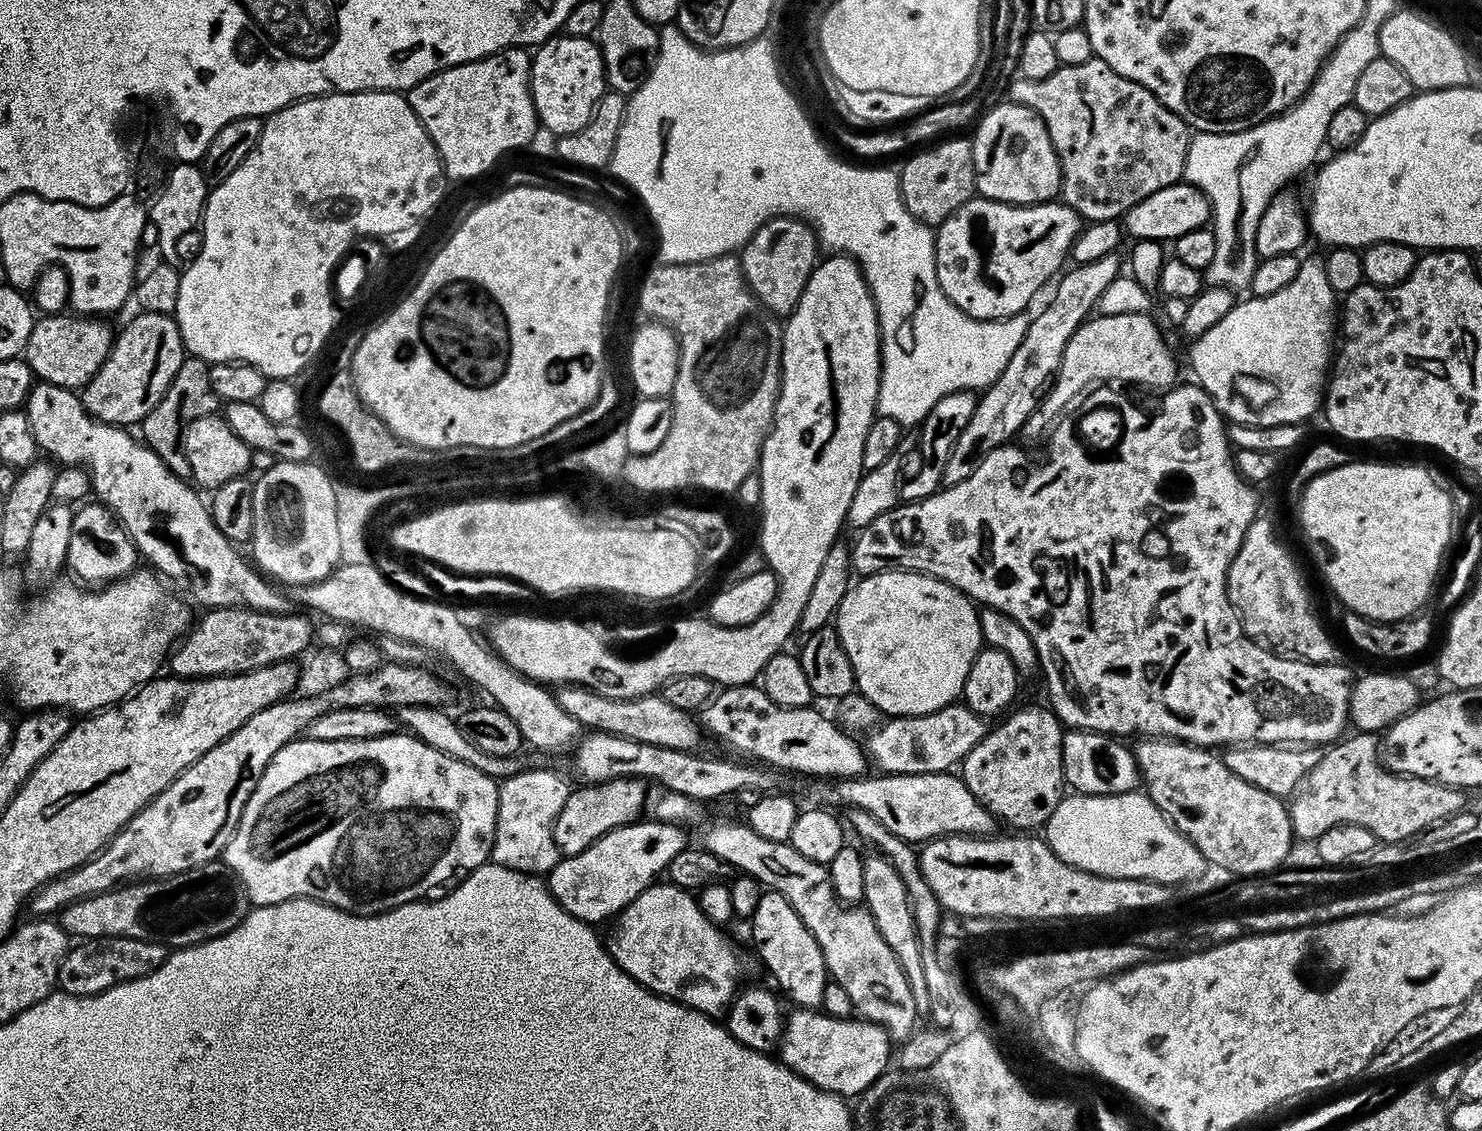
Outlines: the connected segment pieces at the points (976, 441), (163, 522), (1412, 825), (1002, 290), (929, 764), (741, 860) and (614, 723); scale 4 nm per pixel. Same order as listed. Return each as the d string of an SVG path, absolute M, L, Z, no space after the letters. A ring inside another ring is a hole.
M1111 252L1098 258L1098 262L1077 264L1071 269L1073 272L1065 271L1055 281L1056 289L1048 305L1029 319L1026 334L1022 342L1018 342L1018 350L1014 350L1014 358L1010 358L1006 370L1002 370L997 380L977 399L974 414L970 414L970 422L966 422L966 430L958 434L958 442L954 442L954 450L950 450L950 458L943 470L943 487L965 481L974 474L986 454L1017 439L1015 436L1023 429L1024 423L1035 414L1041 400L1051 390L1062 366L1066 342L1070 342L1077 328L1093 315L1106 286L1121 275L1118 257L1116 252Z
M43 382L33 383L28 392L26 411L37 449L41 453L49 452L44 454L53 461L61 460L61 465L80 465L88 472L95 499L111 508L121 526L127 530L128 537L136 544L137 553L143 559L145 556L153 564L149 565L165 581L173 580L181 588L179 591L186 597L189 605L201 604L201 609L204 610L254 608L259 612L284 615L291 615L295 611L295 601L289 595L286 597L272 588L274 586L247 559L244 561L236 553L239 552L237 545L226 539L218 526L214 526L209 505L200 501L201 493L189 481L180 480L173 472L169 472L162 458L158 458L158 454L154 454L154 450L150 450L135 435L132 437L131 431L96 420L84 408L81 397L73 389Z
M1357 731L1356 736L1341 739L1327 749L1320 761L1308 769L1308 776L1287 805L1288 817L1292 823L1292 835L1297 841L1315 842L1326 830L1336 824L1357 824L1376 835L1380 842L1406 842L1411 836L1418 837L1433 826L1447 820L1465 807L1465 793L1458 788L1447 788L1445 784L1435 784L1433 780L1423 780L1417 776L1397 776L1380 763L1378 740L1373 733Z
M983 198L970 199L935 229L938 282L946 298L976 320L1005 320L1007 316L1019 316L1039 294L1040 287L1065 267L1064 260L1066 264L1081 227L1080 215L1063 202L1021 206Z
M948 704L933 712L896 714L877 723L866 736L866 755L871 767L885 776L952 772L982 742L989 725L985 717L971 712L967 704Z
M720 820L717 824L710 825L704 832L702 847L718 857L725 865L733 864L737 868L735 870L737 873L752 876L765 889L782 894L782 898L786 898L786 902L790 902L790 906L794 906L798 918L802 918L802 922L806 922L806 930L810 930L810 934L814 934L824 955L829 977L838 986L842 986L842 990L846 990L846 994L850 994L853 1009L863 1019L871 1020L873 1024L881 1024L893 1041L907 1041L911 1037L913 1029L918 1024L916 1021L918 1013L914 1006L914 994L910 994L910 982L906 982L906 974L902 970L898 958L894 958L894 950L890 950L890 946L886 946L886 938L882 938L882 934L878 934L878 926L872 915L868 913L867 908L845 906L836 897L826 864L810 862L810 858L798 854L798 850L794 850L794 846L790 842L768 841L766 838L760 837L753 832L747 822L735 824L732 820Z
M567 685L557 691L556 697L559 705L587 729L649 743L651 746L673 748L676 751L692 752L700 748L698 746L702 728L697 717L693 713L678 710L678 706L670 706L663 694L616 700L580 685Z

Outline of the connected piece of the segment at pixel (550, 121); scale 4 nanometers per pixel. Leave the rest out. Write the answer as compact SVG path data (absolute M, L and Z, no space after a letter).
M557 34L551 40L545 40L532 56L530 90L536 118L543 131L545 128L559 138L582 130L606 91L600 45L586 36Z

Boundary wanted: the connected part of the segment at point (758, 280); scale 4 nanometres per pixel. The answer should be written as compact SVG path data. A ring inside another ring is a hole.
M790 216L768 220L744 245L738 256L744 280L748 289L773 316L787 318L798 306L802 290L818 263L816 248L816 233L803 220Z

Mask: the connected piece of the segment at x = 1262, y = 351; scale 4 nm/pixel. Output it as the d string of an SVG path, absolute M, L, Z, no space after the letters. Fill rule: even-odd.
M1301 259L1298 274L1290 286L1278 294L1252 296L1233 303L1232 308L1210 330L1191 341L1188 356L1192 359L1195 383L1212 396L1214 406L1225 421L1246 426L1282 426L1304 424L1322 408L1322 393L1326 388L1326 373L1334 352L1332 327L1338 324L1338 293L1326 279L1323 259Z

